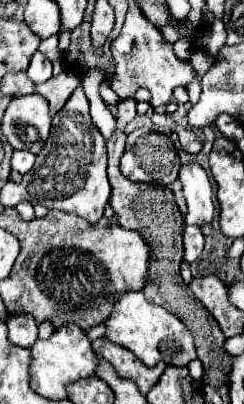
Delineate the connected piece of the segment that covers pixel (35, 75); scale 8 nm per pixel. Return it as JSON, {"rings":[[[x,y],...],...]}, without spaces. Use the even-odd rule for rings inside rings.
{"rings":[[[36,51],[32,55],[32,61],[30,61],[26,73],[34,83],[44,83],[52,77],[52,61],[46,55],[42,55],[40,51]]]}

